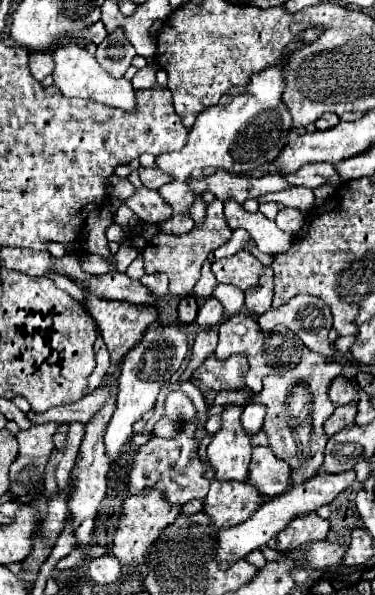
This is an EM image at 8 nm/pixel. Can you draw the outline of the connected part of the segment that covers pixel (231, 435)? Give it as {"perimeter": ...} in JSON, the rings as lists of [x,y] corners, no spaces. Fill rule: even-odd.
{"perimeter":[[[226,404],[220,418],[222,428],[212,434],[208,444],[208,458],[216,472],[216,480],[246,480],[252,456],[248,432],[240,424],[242,406]]]}

